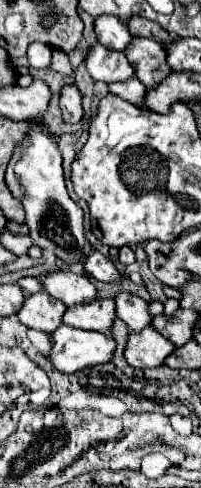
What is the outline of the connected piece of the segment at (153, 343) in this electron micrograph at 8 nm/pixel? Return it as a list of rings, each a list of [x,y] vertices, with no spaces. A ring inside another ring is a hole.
[[[144,327],[138,333],[128,335],[128,343],[124,349],[124,359],[132,367],[158,367],[164,365],[164,359],[174,351],[174,343],[164,339],[154,327]]]

